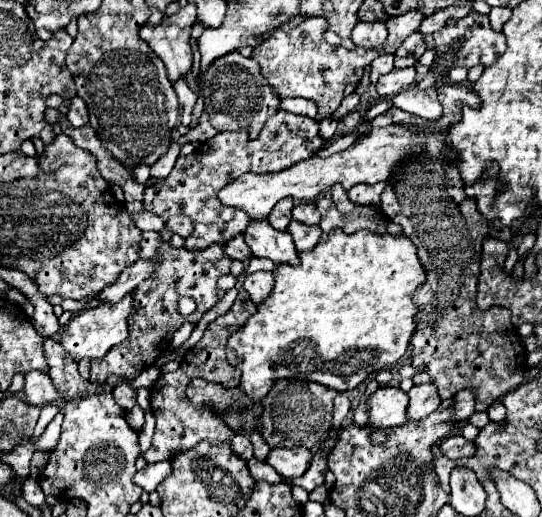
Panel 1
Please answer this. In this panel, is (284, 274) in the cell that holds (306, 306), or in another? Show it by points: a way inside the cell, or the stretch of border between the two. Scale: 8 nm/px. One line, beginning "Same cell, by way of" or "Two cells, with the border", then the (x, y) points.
Same cell, by way of (296, 290)

